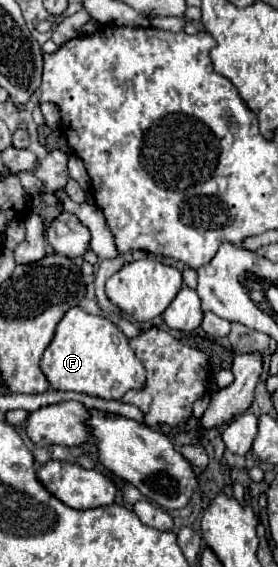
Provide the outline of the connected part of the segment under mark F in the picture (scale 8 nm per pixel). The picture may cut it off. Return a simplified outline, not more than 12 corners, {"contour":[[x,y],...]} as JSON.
{"contour":[[70,308],[40,370],[120,400],[146,372],[114,322]]}

